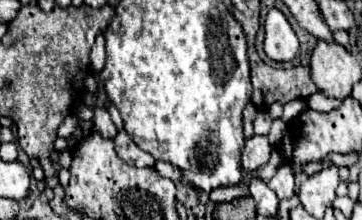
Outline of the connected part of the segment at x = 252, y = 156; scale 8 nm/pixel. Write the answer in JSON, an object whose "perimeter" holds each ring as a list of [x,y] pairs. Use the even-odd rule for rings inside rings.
{"perimeter":[[[253,136],[245,142],[243,156],[241,156],[241,170],[257,170],[269,162],[271,156],[271,144],[267,136]]]}

